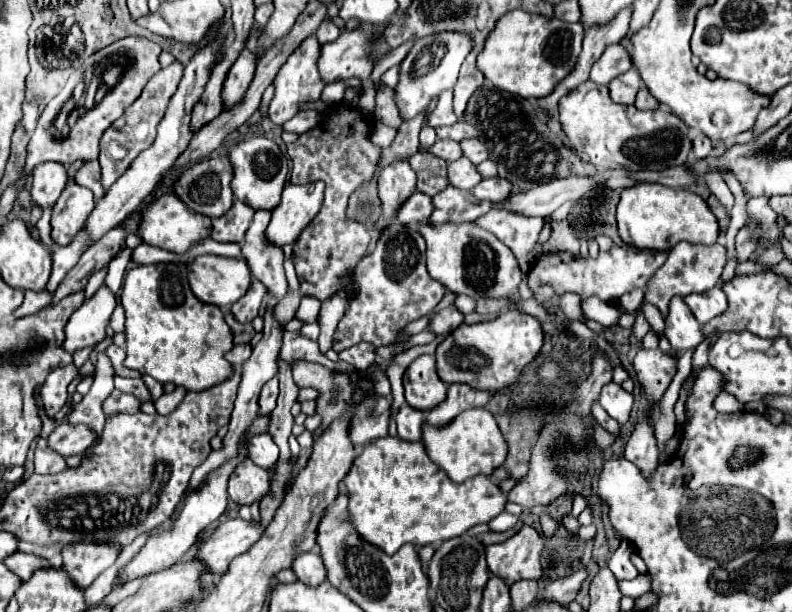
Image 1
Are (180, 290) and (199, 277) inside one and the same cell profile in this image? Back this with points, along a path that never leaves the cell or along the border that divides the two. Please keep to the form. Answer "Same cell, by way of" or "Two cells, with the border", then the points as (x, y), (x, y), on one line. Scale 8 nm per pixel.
Two cells, with the border (185, 265), (187, 280), (194, 295), (204, 303), (224, 309)

